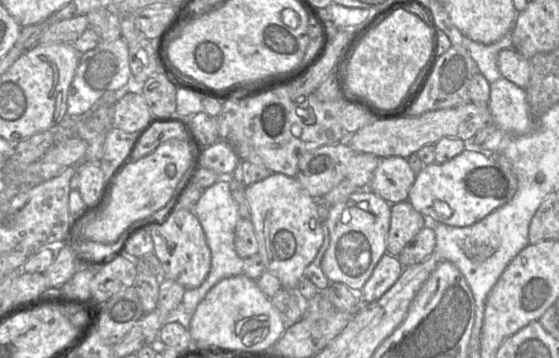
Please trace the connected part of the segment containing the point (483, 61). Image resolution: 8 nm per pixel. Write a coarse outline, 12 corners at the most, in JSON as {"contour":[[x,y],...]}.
{"contour":[[510,29],[488,45],[463,35],[463,46],[489,83],[502,76],[497,56],[512,47]]}

